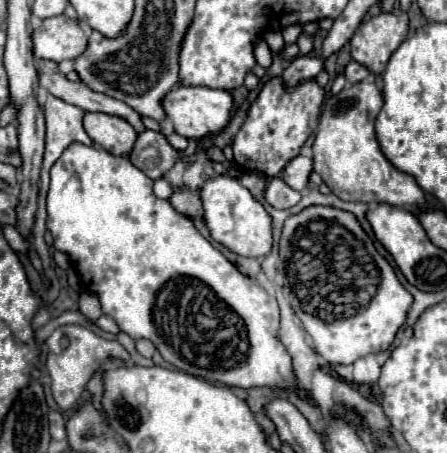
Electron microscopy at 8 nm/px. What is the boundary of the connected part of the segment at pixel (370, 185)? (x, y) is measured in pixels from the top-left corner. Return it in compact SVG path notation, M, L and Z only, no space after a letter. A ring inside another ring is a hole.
M358 83L356 99L348 107L336 107L332 111L332 97L326 101L320 115L320 127L316 141L312 145L314 169L320 173L322 181L330 187L334 195L344 201L362 201L362 203L388 203L394 207L424 205L426 197L416 179L404 171L398 171L382 153L376 135L374 121L382 107L382 95L374 83ZM338 113L338 115L334 115Z

